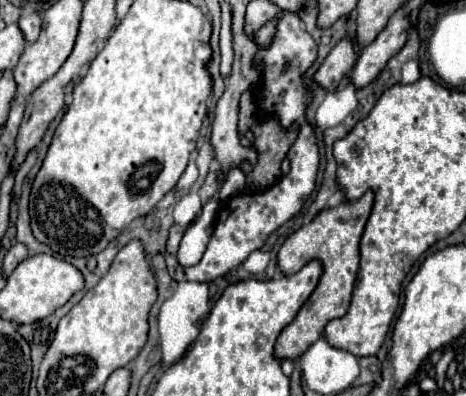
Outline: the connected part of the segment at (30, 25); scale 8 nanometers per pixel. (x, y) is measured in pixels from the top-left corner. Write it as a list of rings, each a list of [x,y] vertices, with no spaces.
[[[26,16],[26,18],[20,18],[20,20],[18,20],[18,26],[20,26],[22,34],[24,34],[26,44],[32,44],[32,42],[38,38],[38,34],[40,34],[40,24],[42,24],[42,20],[40,20],[38,16]]]

